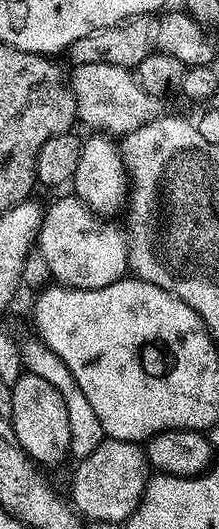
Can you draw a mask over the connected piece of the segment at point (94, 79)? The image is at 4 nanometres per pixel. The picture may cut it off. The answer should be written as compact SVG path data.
M79 65L73 67L71 73L71 90L73 99L77 102L77 118L80 126L90 127L90 132L124 137L130 131L142 127L150 118L150 96L145 94L130 68L119 65Z

